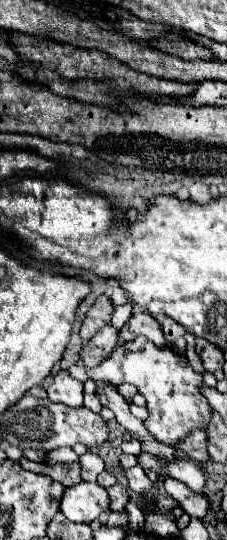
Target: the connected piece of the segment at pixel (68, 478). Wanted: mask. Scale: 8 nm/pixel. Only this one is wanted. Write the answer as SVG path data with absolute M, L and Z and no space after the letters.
M28 458L20 460L20 466L30 470L30 472L38 472L38 474L46 474L58 482L62 482L66 488L80 484L82 476L80 476L80 464L56 464L56 466L42 466L38 462L30 462Z

